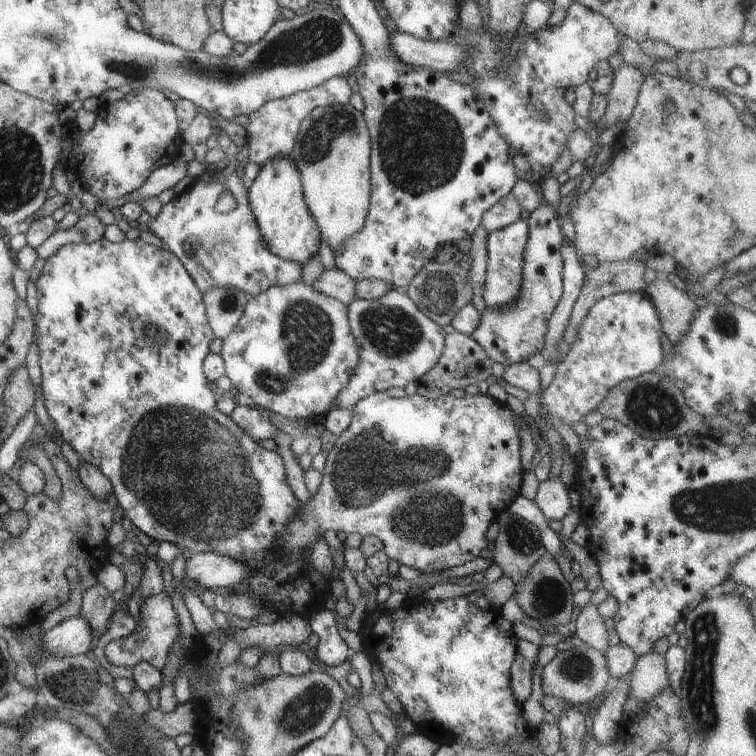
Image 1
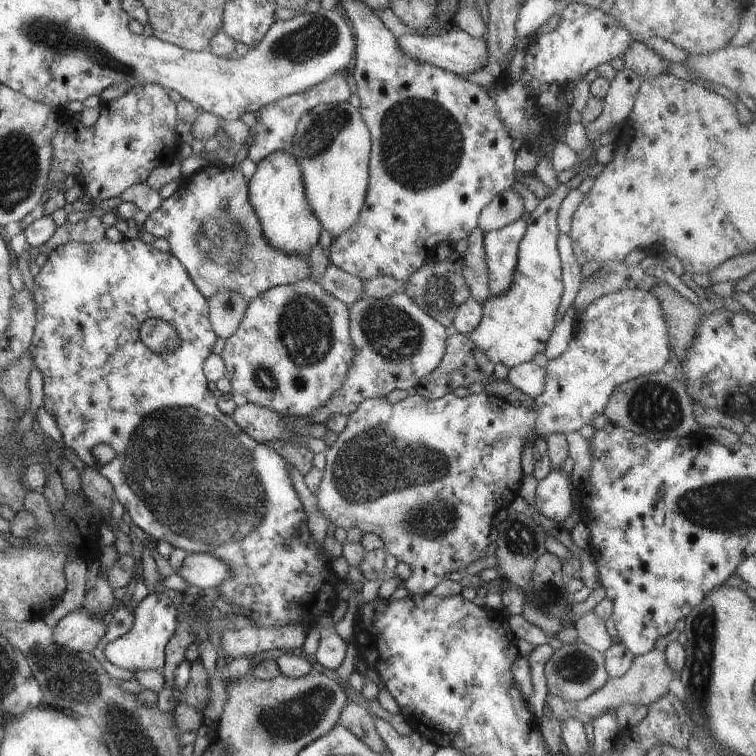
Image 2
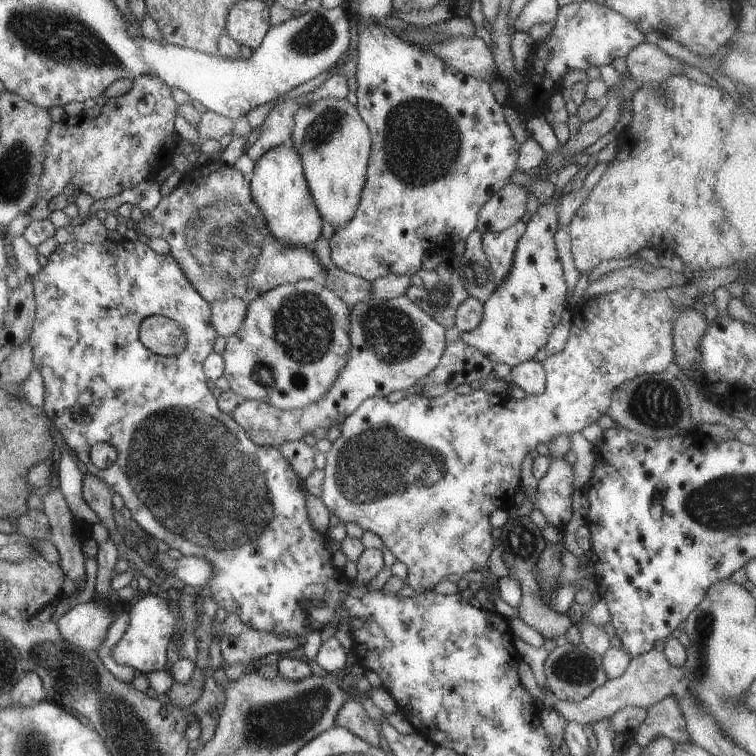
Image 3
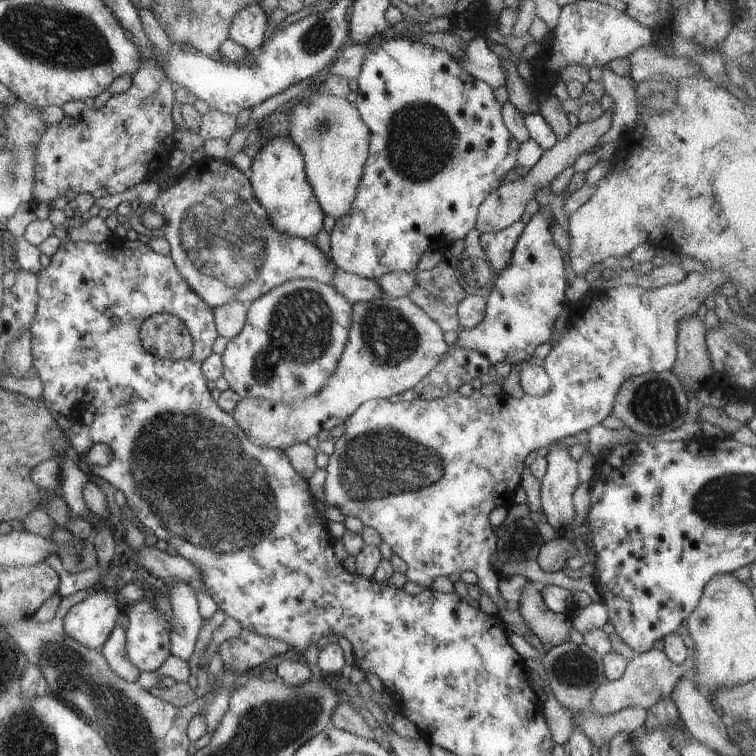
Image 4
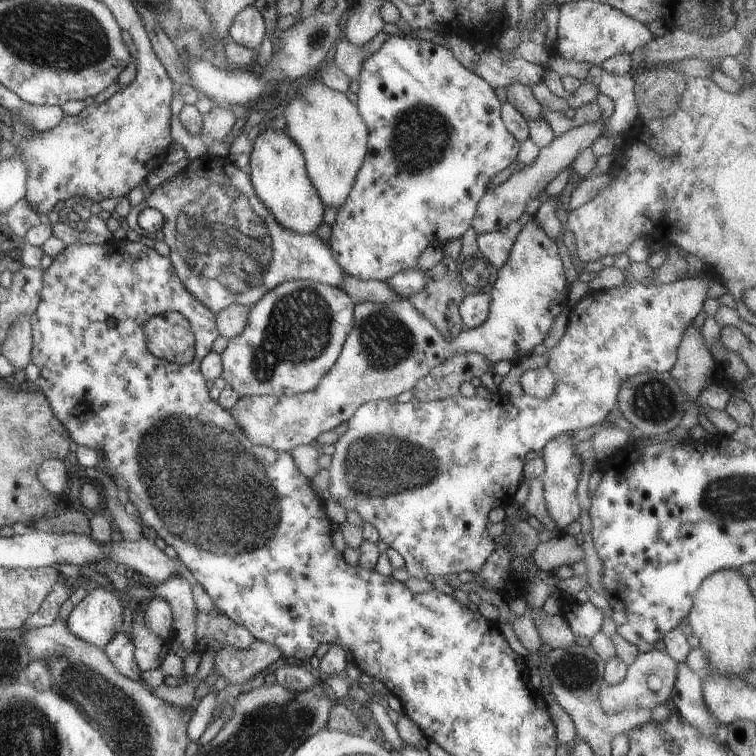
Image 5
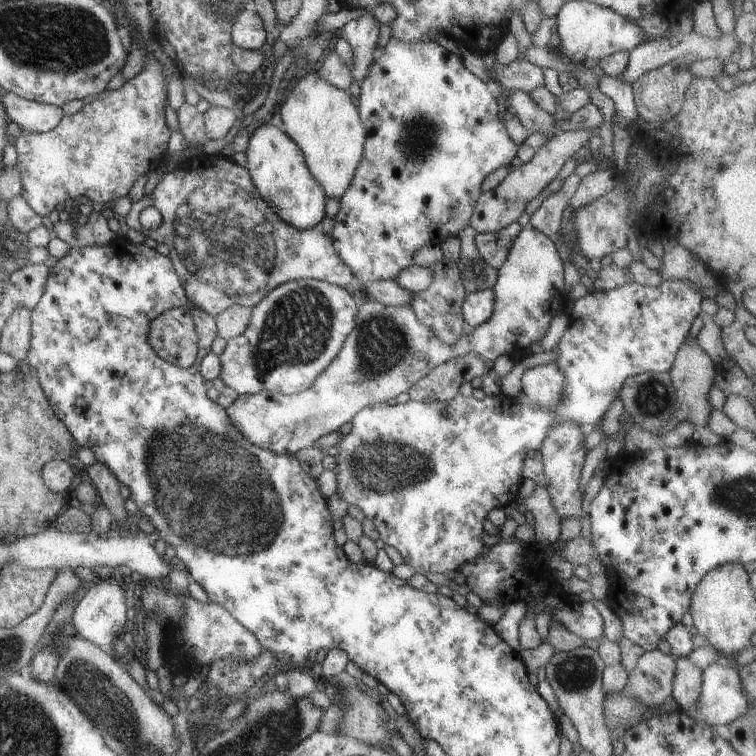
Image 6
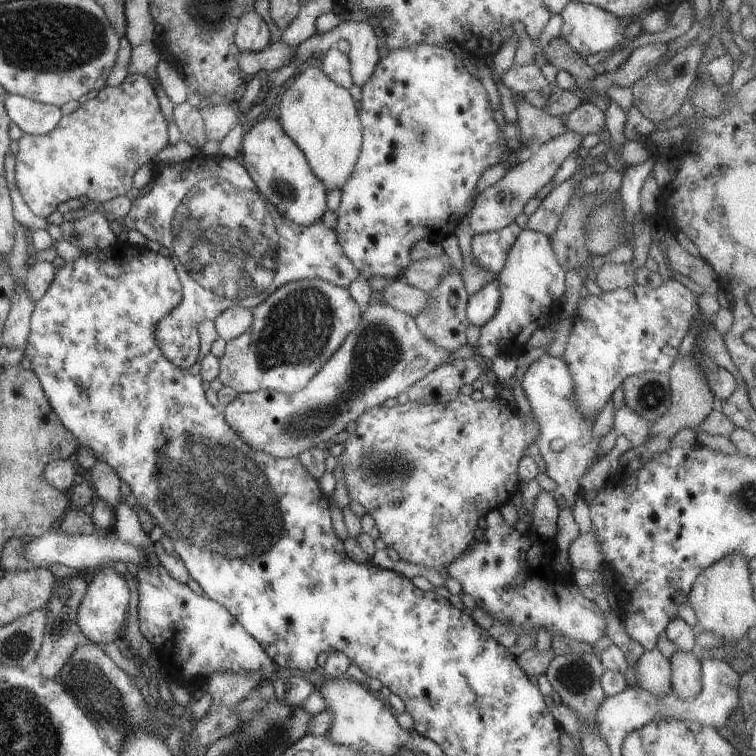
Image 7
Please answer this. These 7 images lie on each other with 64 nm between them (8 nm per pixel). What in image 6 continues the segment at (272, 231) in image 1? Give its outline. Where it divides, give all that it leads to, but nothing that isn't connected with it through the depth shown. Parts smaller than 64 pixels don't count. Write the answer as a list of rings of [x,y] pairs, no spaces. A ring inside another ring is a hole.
[[[271,124],[259,126],[248,138],[245,148],[245,168],[253,188],[269,204],[279,220],[297,228],[309,230],[325,217],[325,196],[319,184],[309,174],[301,150],[279,128]]]

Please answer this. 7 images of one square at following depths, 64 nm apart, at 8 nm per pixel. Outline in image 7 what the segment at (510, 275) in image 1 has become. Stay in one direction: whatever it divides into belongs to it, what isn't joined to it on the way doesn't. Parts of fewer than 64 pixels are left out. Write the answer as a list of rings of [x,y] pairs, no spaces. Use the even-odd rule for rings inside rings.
[[[513,222],[497,231],[475,233],[471,240],[471,254],[475,264],[498,275],[519,232],[521,228]]]

